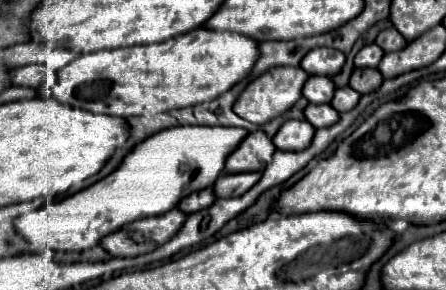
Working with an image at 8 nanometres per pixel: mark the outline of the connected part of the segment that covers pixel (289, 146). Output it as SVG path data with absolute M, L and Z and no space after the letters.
M285 121L273 137L273 143L277 149L283 151L299 151L309 147L313 137L315 129L313 125L309 125L309 121Z

